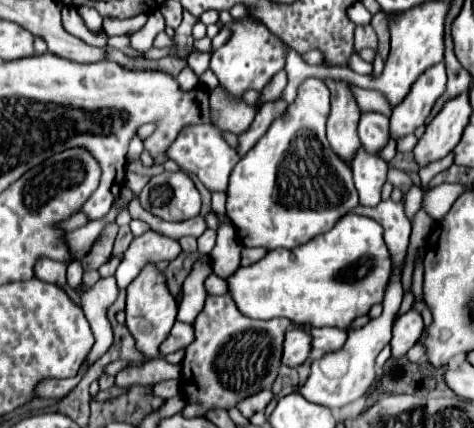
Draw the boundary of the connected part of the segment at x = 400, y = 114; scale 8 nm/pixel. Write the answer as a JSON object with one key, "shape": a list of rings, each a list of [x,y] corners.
{"shape":[[[445,64],[433,66],[431,70],[425,70],[415,86],[411,88],[411,94],[395,106],[391,114],[391,138],[397,142],[405,138],[407,134],[413,134],[419,126],[425,124],[427,116],[431,114],[435,102],[445,92],[447,76],[445,76]]]}

